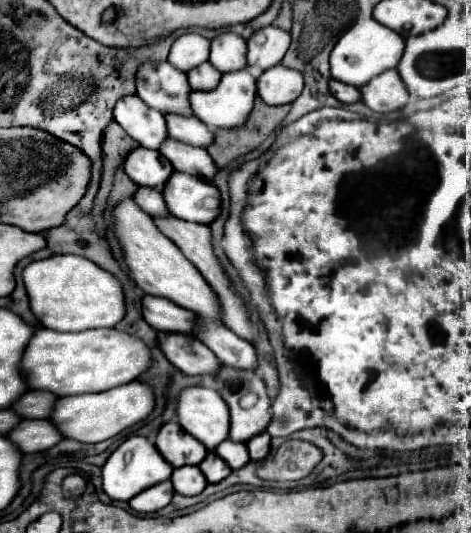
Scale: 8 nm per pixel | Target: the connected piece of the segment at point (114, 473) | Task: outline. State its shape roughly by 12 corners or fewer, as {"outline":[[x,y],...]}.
{"outline":[[144,436],[122,442],[102,466],[112,500],[170,480],[172,466]]}

